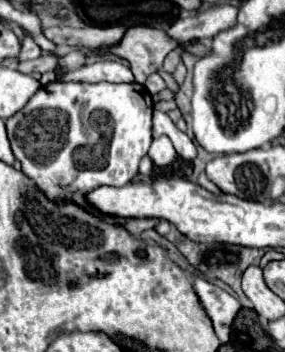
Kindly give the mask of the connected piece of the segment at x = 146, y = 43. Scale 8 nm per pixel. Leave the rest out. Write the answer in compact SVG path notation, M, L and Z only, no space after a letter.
M130 27L124 35L124 43L120 43L112 53L130 63L136 83L146 83L146 79L162 67L166 55L176 47L184 47L184 43L170 39L162 29Z

